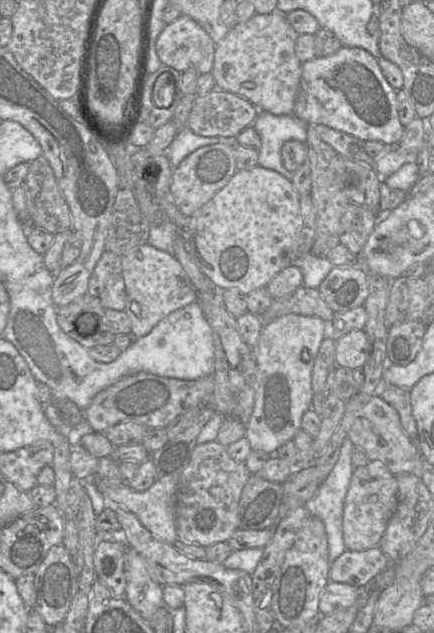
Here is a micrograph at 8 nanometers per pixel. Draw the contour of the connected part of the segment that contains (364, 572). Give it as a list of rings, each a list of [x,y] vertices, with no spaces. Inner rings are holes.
[[[378,546],[362,551],[346,549],[331,562],[329,579],[358,588],[370,588],[375,577],[390,563],[388,556]]]

